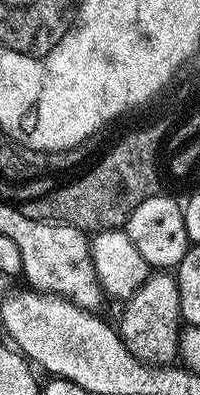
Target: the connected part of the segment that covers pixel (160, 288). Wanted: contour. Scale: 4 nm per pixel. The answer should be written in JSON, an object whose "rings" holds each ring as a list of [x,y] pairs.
{"rings":[[[150,273],[147,281],[124,304],[125,312],[119,322],[119,334],[127,349],[139,361],[154,367],[172,364],[178,358],[183,320],[179,285],[173,273]]]}

